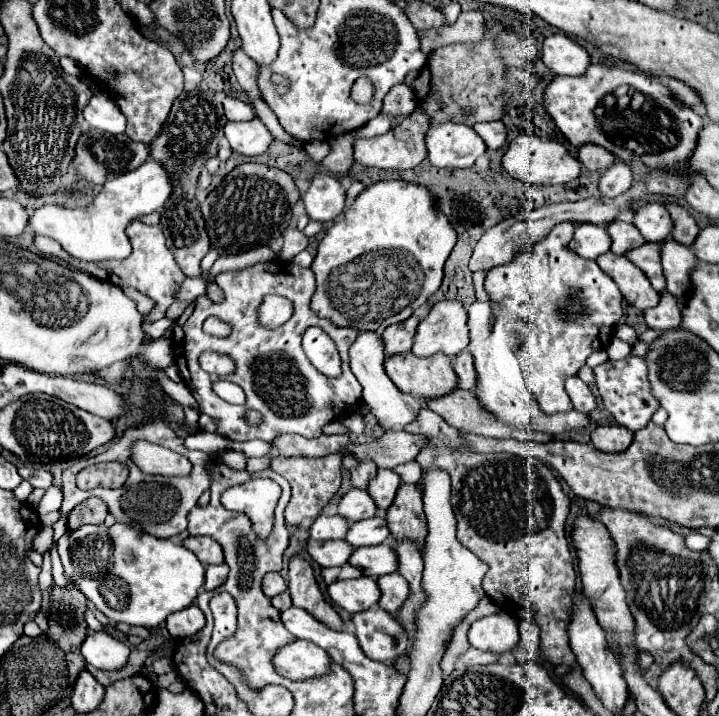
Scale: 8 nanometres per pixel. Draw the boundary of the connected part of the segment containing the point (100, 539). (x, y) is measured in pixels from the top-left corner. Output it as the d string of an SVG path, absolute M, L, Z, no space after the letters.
M86 524L76 530L66 530L66 534L60 536L56 544L58 544L58 554L60 554L60 560L64 566L64 576L86 596L86 600L90 600L102 614L106 614L110 622L114 622L114 624L124 622L130 626L156 628L168 618L166 628L174 640L192 636L200 628L204 628L204 624L206 624L204 614L198 606L192 604L192 600L198 594L198 588L204 582L204 566L182 544L174 544L172 540L156 538L156 536L146 534L128 524L114 524L110 528L106 528L104 524L100 524L100 526Z

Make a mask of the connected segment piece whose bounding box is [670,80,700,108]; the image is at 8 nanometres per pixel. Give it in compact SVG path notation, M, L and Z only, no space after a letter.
M672 80L670 92L672 92L672 96L676 96L676 100L680 100L680 102L692 106L692 108L694 108L694 106L700 106L698 94L696 94L692 88L688 88L686 84L680 84L678 80Z

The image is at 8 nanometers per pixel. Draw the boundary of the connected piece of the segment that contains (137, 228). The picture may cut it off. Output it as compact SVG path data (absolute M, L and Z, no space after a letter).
M132 220L132 224L128 224L126 230L128 230L130 244L132 244L132 254L128 258L124 258L124 260L82 262L82 260L76 260L76 258L68 256L68 252L64 252L64 248L60 248L60 244L56 244L54 240L44 238L44 236L36 236L34 238L34 246L36 246L36 252L38 254L58 256L64 262L68 262L70 266L74 266L76 270L88 272L90 276L96 276L100 280L110 280L116 286L132 286L132 288L138 288L140 292L148 294L156 302L156 306L146 316L146 322L156 322L160 318L164 318L166 316L166 310L170 308L170 304L176 302L176 292L182 286L182 282L186 280L186 276L178 268L178 264L174 262L172 252L166 248L164 234L162 234L162 228L160 226L148 226L148 224L142 224L140 220Z

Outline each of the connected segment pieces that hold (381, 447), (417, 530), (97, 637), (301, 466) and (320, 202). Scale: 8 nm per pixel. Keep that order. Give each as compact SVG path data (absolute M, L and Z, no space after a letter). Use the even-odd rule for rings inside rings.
M404 430L398 432L386 432L380 440L374 440L372 444L348 444L352 448L352 456L356 456L358 462L372 460L378 468L394 468L402 462L414 460L424 444L424 438L408 434Z
M400 484L394 504L386 510L386 522L392 538L412 538L412 540L418 540L422 548L424 536L426 536L426 518L422 510L422 490L418 484Z
M88 632L82 642L82 656L94 668L118 670L128 660L128 646L106 632Z
M320 456L320 458L294 458L292 460L272 460L270 468L282 474L292 486L292 498L286 506L286 522L296 526L306 518L316 518L320 510L328 504L328 500L340 488L340 456Z
M316 174L310 188L302 194L302 202L310 220L328 222L334 220L344 206L346 190L344 186L326 174Z

